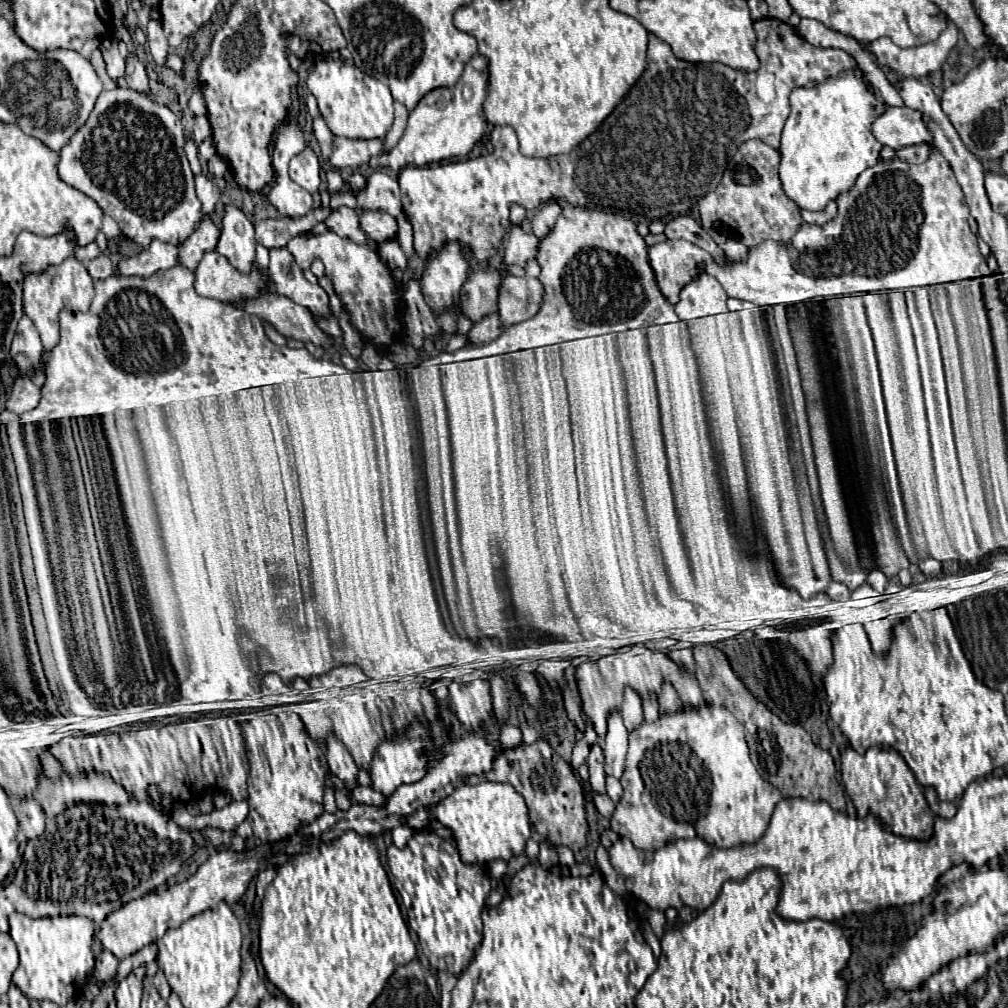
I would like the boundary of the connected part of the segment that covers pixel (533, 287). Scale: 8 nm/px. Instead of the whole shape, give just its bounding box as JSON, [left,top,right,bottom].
[498,275,542,329]

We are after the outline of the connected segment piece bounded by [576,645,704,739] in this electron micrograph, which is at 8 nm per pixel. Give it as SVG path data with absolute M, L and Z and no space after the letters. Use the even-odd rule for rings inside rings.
M634 645L626 653L615 653L578 665L576 667L576 681L578 681L578 691L580 691L580 697L582 697L584 715L588 715L588 719L590 719L590 723L592 723L592 727L598 733L600 739L604 739L604 735L607 733L608 715L620 707L620 701L622 701L621 692L623 692L623 686L626 687L626 685L636 689L642 697L648 697L650 693L656 693L656 691L652 691L656 685L660 687L662 681L670 681L678 689L678 693L680 693L686 707L704 705L704 699L702 699L702 693L700 693L700 687L698 687L698 681L696 681L694 675L690 677L674 661L670 661L664 653L650 651L650 649L642 647L642 645ZM604 683L606 683L608 689L604 687ZM600 687L606 689L606 691L602 691Z

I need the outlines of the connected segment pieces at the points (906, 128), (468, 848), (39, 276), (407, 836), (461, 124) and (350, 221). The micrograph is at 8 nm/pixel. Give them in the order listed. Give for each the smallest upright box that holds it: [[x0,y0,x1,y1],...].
[[872,107,932,151],[428,783,530,865],[24,257,94,351],[392,825,416,849],[370,55,488,171],[324,207,376,249]]

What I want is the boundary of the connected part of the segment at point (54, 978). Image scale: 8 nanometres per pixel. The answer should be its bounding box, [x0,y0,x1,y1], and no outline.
[10,913,94,1007]

